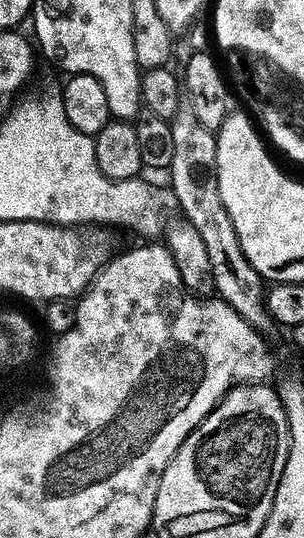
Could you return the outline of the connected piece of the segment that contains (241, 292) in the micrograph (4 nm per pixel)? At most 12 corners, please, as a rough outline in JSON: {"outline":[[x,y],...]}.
{"outline":[[188,103],[169,124],[169,170],[186,222],[211,259],[214,290],[270,336],[267,283],[219,191],[218,143]]}

